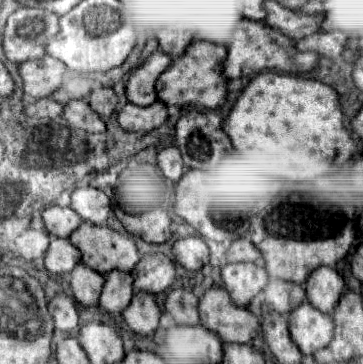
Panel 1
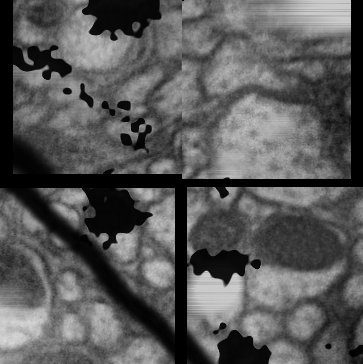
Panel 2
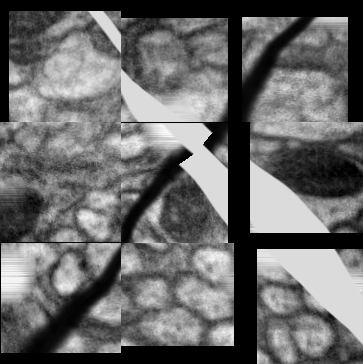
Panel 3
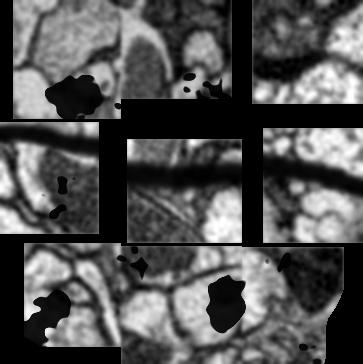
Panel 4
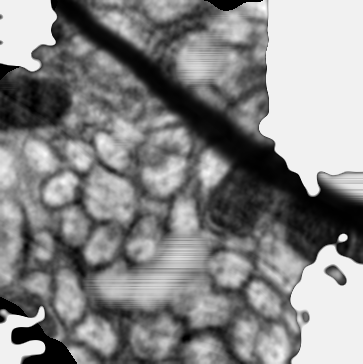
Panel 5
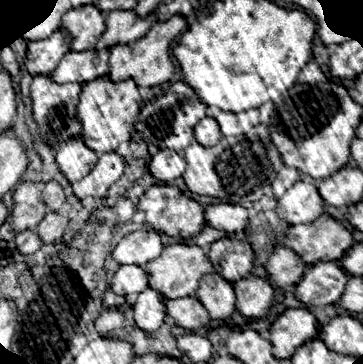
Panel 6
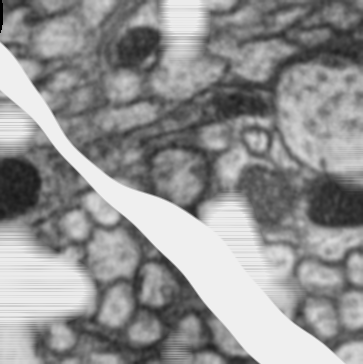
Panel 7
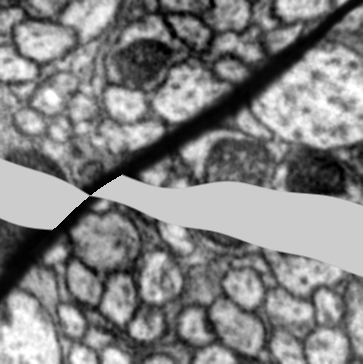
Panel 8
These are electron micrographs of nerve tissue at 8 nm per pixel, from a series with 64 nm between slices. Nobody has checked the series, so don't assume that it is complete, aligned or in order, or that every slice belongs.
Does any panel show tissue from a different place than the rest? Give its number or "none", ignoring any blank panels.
4

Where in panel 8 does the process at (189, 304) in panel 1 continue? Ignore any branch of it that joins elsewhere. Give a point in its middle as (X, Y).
(195, 329)

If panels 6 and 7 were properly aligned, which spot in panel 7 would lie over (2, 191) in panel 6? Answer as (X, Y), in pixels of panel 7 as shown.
(56, 57)

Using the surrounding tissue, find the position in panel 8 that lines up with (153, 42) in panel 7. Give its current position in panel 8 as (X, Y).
(166, 56)

